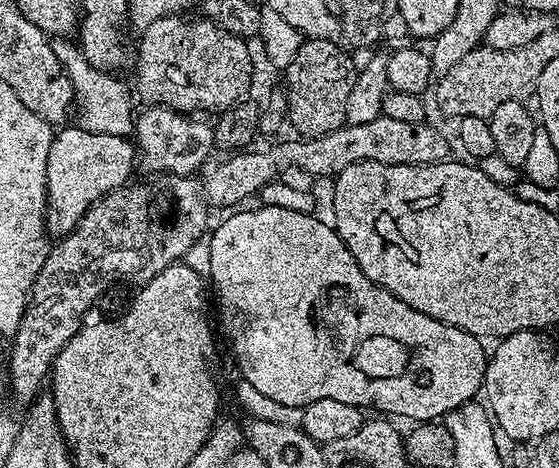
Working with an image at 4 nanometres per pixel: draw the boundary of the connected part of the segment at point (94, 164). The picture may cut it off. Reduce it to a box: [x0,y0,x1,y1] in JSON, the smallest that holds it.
[46,124,137,238]

